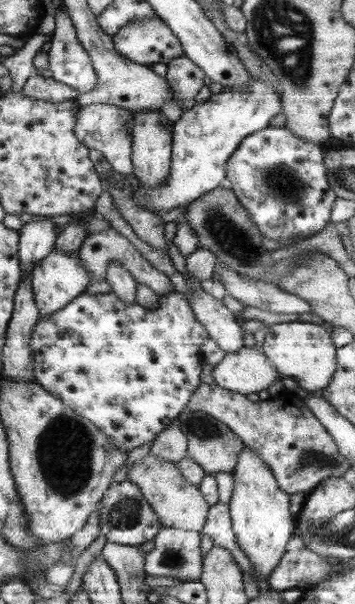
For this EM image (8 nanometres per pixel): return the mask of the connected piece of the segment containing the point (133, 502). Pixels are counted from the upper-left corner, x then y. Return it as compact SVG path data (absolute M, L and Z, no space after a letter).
M129 480L112 482L104 498L100 500L99 506L100 534L105 535L107 541L111 543L139 546L145 541L153 540L163 527L160 516L156 514L152 504L145 499L140 487Z

